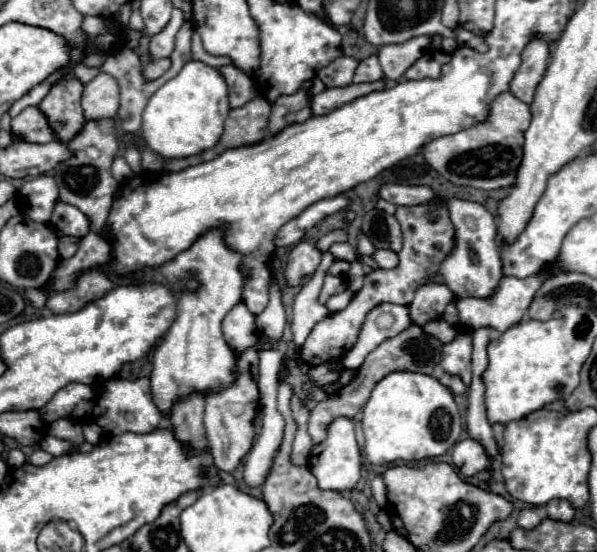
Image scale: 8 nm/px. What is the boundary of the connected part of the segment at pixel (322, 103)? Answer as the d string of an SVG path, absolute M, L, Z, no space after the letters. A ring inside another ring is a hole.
M383 80L371 82L371 84L351 84L347 88L329 88L311 98L311 110L315 116L329 114L331 110L335 110L339 106L353 102L355 98L361 98L361 96L365 96L373 90L381 90L381 88L383 88Z

